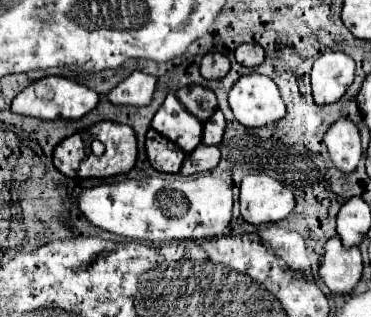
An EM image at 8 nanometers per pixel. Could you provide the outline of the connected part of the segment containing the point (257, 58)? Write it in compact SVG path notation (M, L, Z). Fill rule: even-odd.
M241 44L235 50L235 58L241 66L257 68L265 60L265 50L259 44Z

